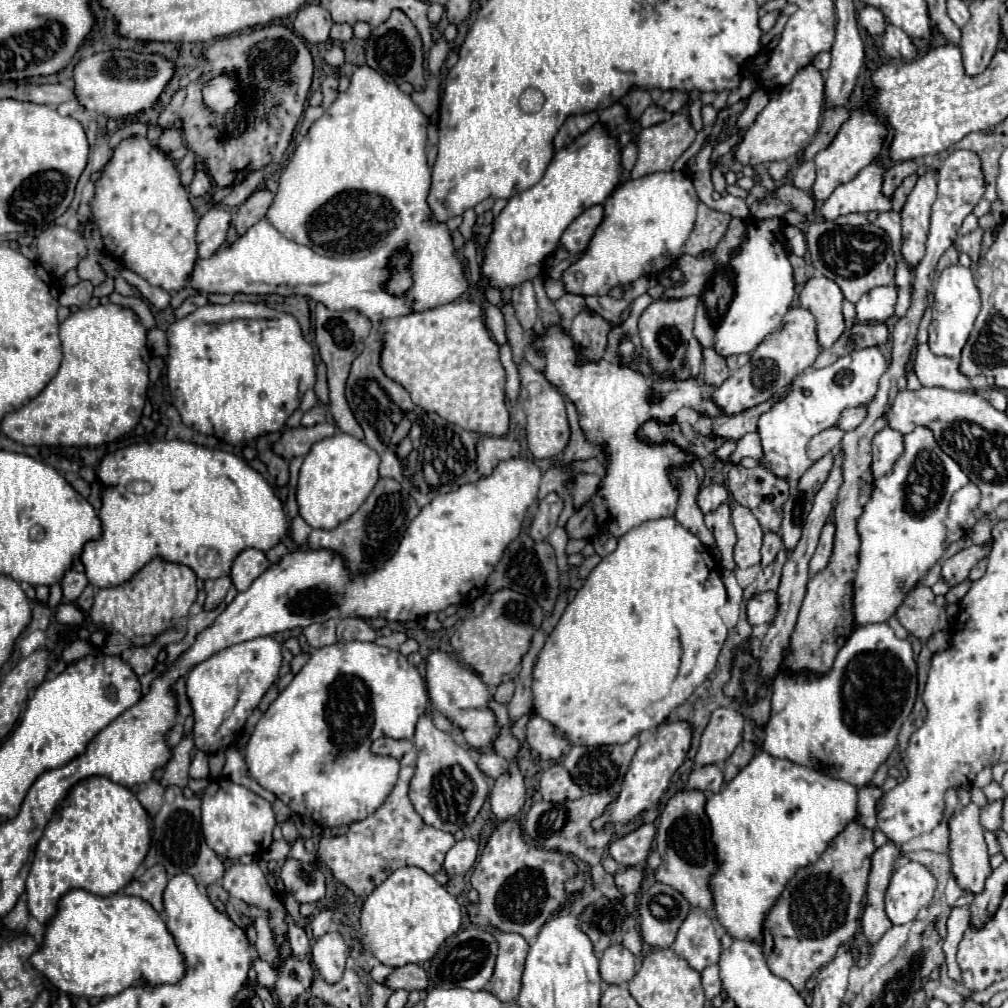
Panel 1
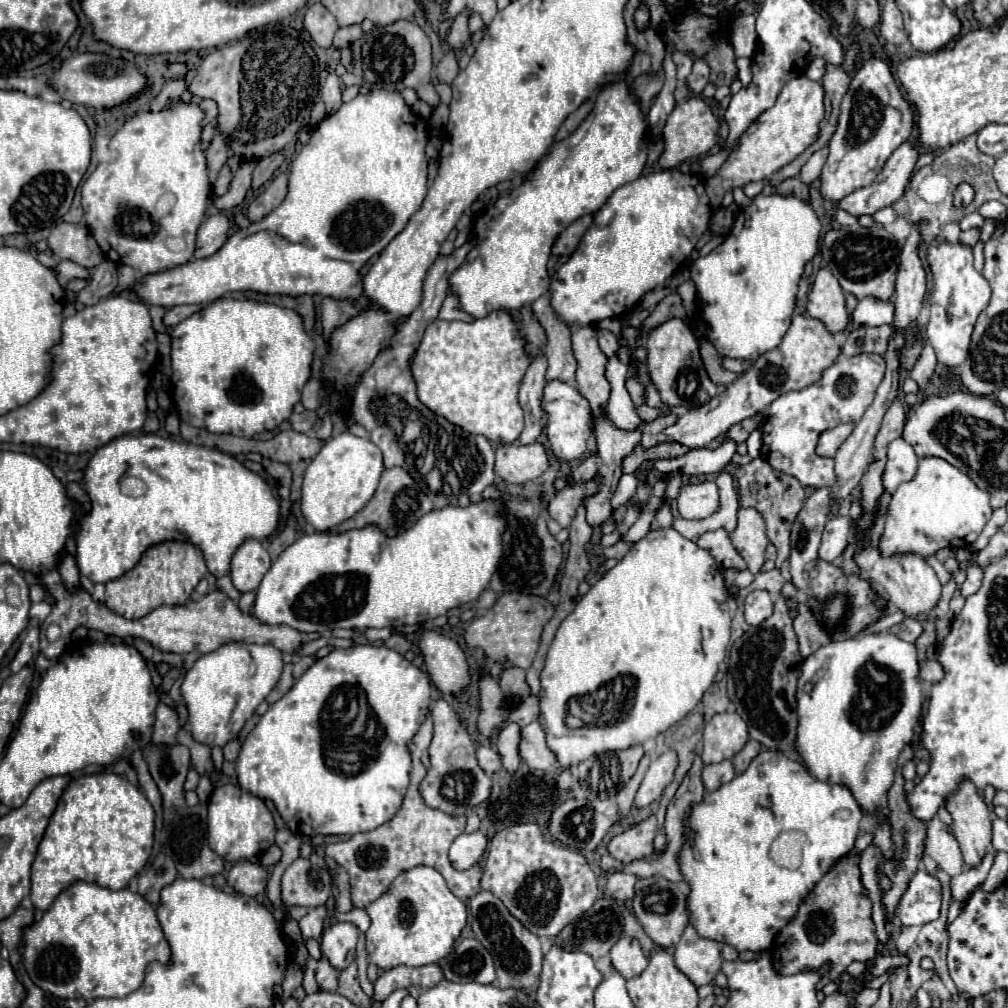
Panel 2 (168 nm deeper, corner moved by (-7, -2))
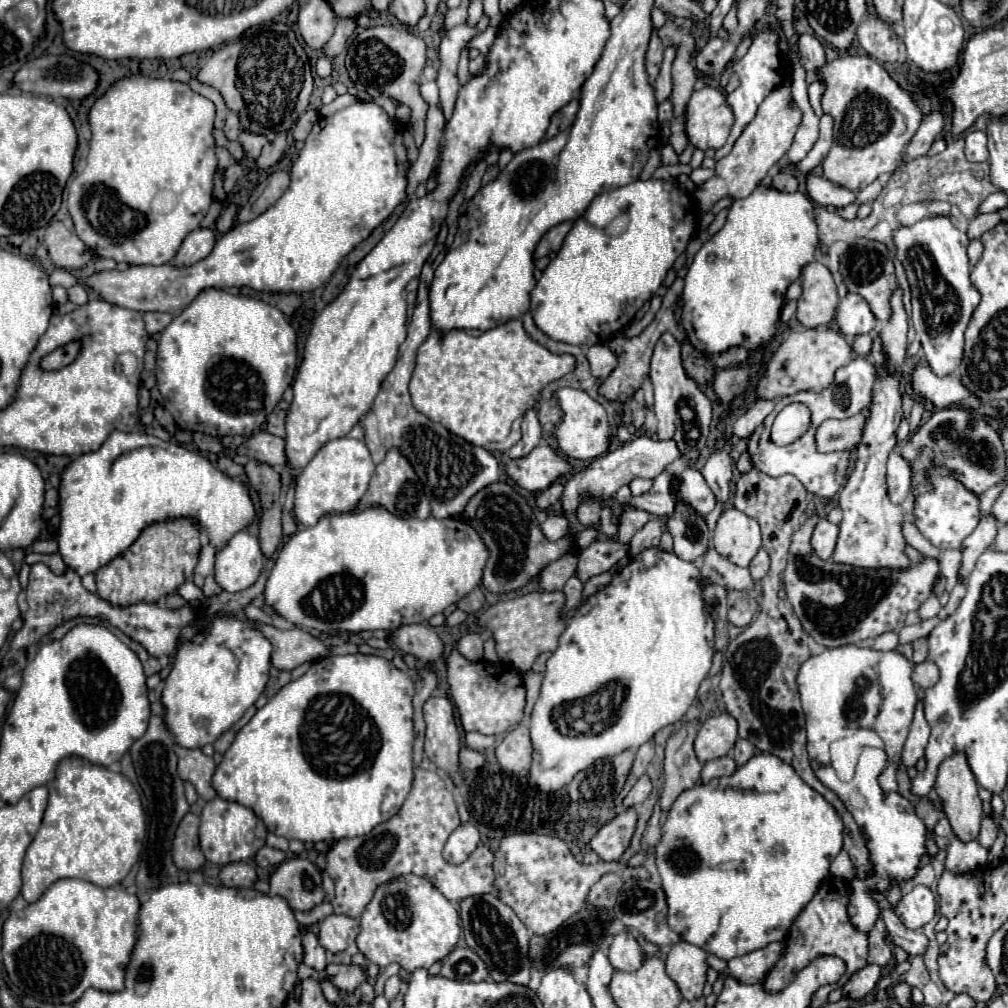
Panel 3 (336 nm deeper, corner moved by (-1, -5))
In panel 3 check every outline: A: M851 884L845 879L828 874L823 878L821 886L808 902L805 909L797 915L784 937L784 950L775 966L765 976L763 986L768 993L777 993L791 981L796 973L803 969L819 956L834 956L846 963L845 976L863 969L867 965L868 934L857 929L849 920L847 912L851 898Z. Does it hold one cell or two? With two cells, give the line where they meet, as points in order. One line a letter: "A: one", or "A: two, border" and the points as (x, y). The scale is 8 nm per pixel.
A: one

